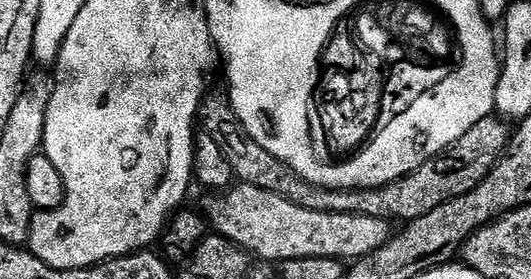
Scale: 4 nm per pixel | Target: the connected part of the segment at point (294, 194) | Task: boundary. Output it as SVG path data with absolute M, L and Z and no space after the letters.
M206 92L201 100L201 106L197 108L197 121L200 132L211 135L211 139L215 139L215 144L223 150L223 155L227 155L234 178L251 187L271 191L271 195L279 195L295 203L295 207L303 207L307 211L354 213L390 223L414 221L427 215L427 211L435 211L435 207L443 207L443 203L459 195L467 195L467 191L475 191L475 187L487 179L498 158L508 150L511 140L511 129L505 126L508 124L500 116L494 115L475 123L475 127L471 127L471 131L467 131L467 135L463 135L450 149L443 150L439 156L423 163L406 177L374 189L328 189L307 183L298 173L291 171L287 163L275 159L271 151L263 151L263 147L259 147L259 143L245 133L239 115L235 115L233 104L229 101L228 92L213 92Z

